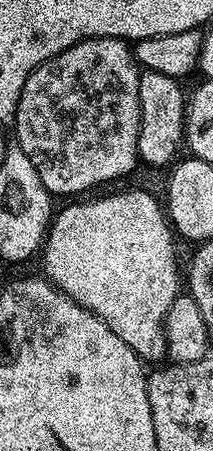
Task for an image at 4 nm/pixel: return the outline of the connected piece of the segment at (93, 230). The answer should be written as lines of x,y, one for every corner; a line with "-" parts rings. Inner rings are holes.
122,191
119,195
106,195
103,199
90,199
87,203
78,202
82,201
71,202
74,203
71,207
66,207
59,215
57,212
53,216
48,234
44,239
44,252
46,251
45,278
61,289
69,299
76,301
96,317
100,317
100,321
104,321
104,325
108,325
108,329
112,329
112,333
116,333
116,337
120,337
120,341
124,341
129,345
138,354
139,359
143,361
149,361
149,359
165,360
167,358
166,315
172,309
172,305
180,293
180,287
178,287
178,259
174,256
175,236
172,234
172,227
168,222
168,215
163,204
159,200
157,203
146,191

